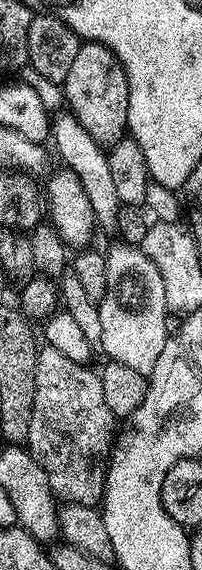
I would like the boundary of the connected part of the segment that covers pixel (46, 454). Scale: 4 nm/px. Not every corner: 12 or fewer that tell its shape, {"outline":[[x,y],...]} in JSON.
{"outline":[[42,345],[27,449],[62,503],[105,496],[101,375]]}

